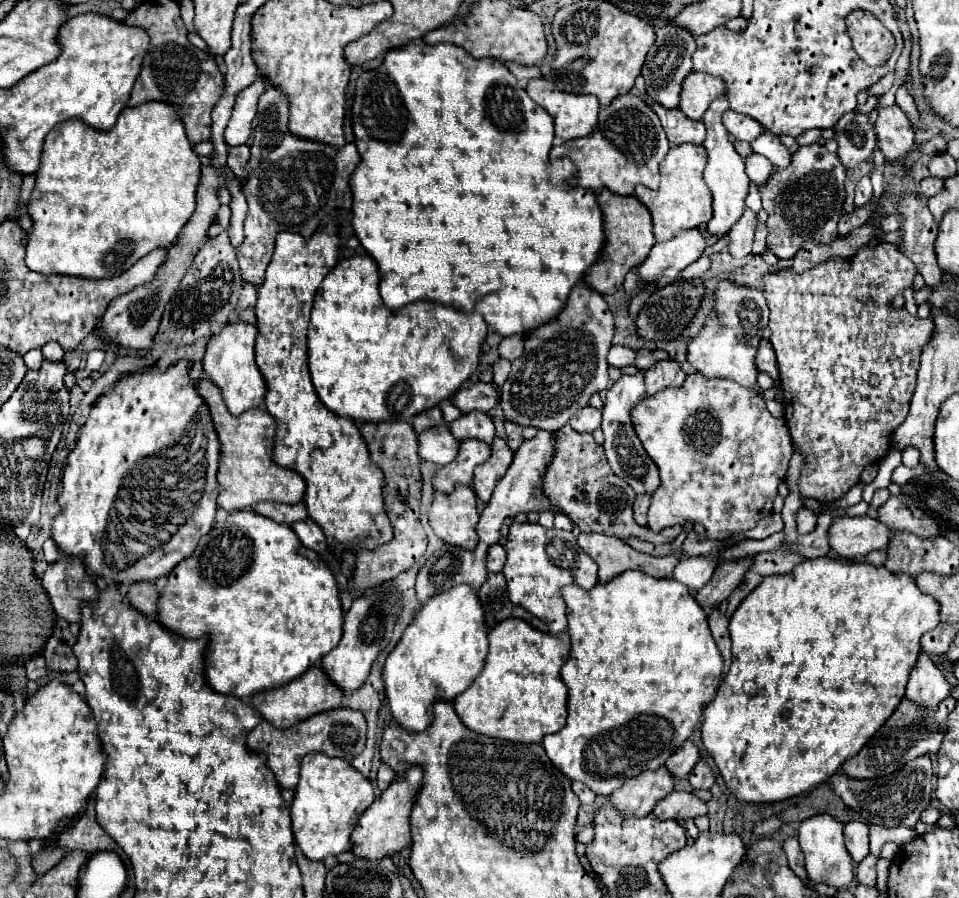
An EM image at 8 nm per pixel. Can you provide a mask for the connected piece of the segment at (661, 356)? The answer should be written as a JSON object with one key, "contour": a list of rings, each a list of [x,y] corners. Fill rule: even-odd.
{"contour":[[[648,347],[638,349],[636,355],[638,355],[638,357],[636,357],[636,367],[642,369],[642,371],[646,371],[648,367],[652,367],[652,365],[658,363],[658,361],[670,359],[670,355],[668,355],[666,351],[660,351],[660,349],[648,349]]]}

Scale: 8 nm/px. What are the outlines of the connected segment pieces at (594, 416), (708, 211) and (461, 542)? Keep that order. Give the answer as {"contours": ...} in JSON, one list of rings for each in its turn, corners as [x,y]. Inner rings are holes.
{"contours":[[[[584,407],[584,409],[580,409],[568,423],[570,423],[578,433],[592,433],[592,431],[598,429],[600,423],[602,423],[602,411],[594,409],[594,407]]],[[[684,143],[670,147],[668,155],[660,163],[660,187],[648,189],[644,185],[638,185],[634,195],[650,209],[652,221],[654,221],[654,237],[658,243],[672,239],[682,229],[700,227],[702,223],[708,223],[712,219],[712,191],[708,191],[708,185],[704,183],[702,171],[706,167],[706,151],[702,145]]],[[[456,485],[450,495],[434,493],[430,507],[430,525],[434,533],[448,545],[472,551],[478,543],[476,535],[478,507],[476,493],[468,485]]]]}

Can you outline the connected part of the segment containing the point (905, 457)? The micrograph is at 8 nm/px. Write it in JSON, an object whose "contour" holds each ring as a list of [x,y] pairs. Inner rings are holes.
{"contour":[[[906,447],[906,449],[902,451],[902,463],[904,463],[906,467],[916,469],[916,467],[918,467],[918,461],[920,461],[920,453],[918,453],[916,447]]]}

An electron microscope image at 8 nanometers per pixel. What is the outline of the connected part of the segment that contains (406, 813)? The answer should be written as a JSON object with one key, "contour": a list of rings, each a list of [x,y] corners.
{"contour":[[[412,765],[406,769],[404,775],[396,777],[390,787],[376,799],[368,811],[358,821],[358,827],[352,831],[352,843],[354,853],[362,859],[382,859],[384,855],[398,853],[412,845],[412,833],[410,833],[410,813],[414,807],[414,801],[418,797],[418,791],[422,787],[422,767]]]}

